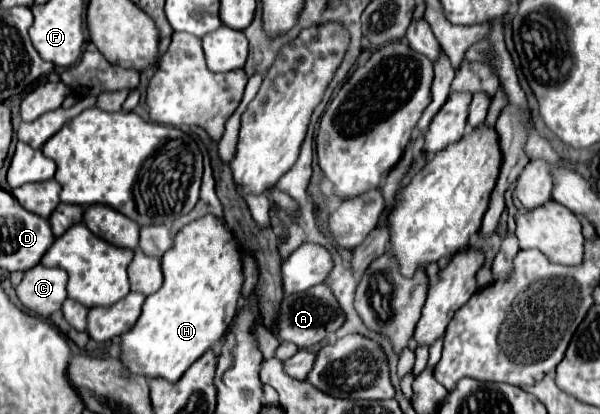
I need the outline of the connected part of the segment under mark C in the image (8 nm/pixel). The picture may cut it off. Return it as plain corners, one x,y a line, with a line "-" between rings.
38,264
24,274
16,286
16,296
28,310
48,318
66,300
66,282
68,274
64,270

